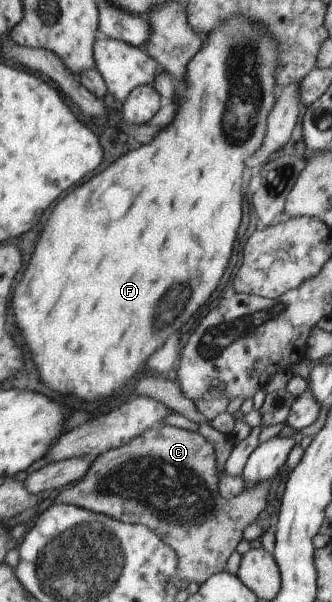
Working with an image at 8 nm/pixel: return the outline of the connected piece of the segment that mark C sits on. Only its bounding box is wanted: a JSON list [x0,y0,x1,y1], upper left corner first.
[53,424,272,586]

